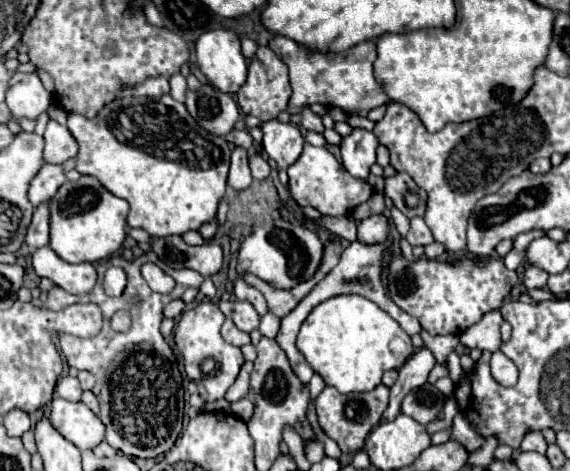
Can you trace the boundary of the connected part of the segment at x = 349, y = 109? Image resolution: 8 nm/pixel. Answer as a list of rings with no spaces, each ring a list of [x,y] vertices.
[[[275,36],[269,42],[269,48],[289,66],[289,80],[293,94],[289,98],[287,112],[297,114],[301,112],[303,106],[307,104],[331,104],[341,108],[345,114],[357,114],[357,116],[367,116],[369,110],[383,106],[389,102],[389,96],[383,92],[383,88],[377,84],[373,76],[373,62],[377,58],[375,42],[365,40],[345,52],[327,52],[321,54],[317,50],[309,50],[301,44],[297,44],[291,38],[285,36]]]

